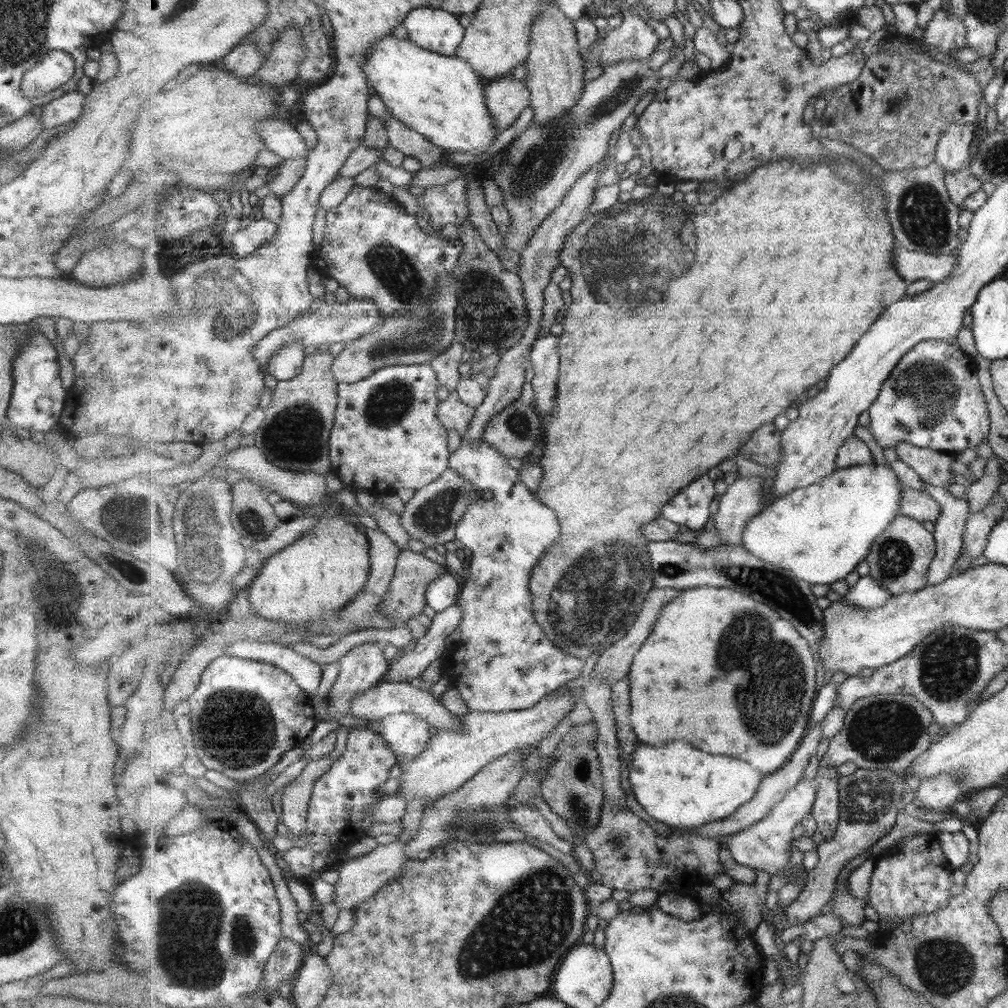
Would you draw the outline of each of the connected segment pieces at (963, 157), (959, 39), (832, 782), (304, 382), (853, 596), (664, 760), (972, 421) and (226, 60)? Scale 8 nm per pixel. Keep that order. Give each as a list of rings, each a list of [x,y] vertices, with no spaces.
[[[950,122],[941,132],[936,148],[937,166],[945,173],[954,173],[969,164],[973,142],[973,126]]]
[[[945,9],[937,10],[930,23],[923,29],[924,35],[921,39],[926,48],[939,58],[947,55],[949,49],[966,48],[968,44],[961,20],[957,20]]]
[[[821,767],[818,768],[815,777],[818,782],[818,791],[811,815],[825,841],[831,842],[835,838],[840,823],[839,779],[841,776],[835,767]]]
[[[325,348],[315,350],[306,356],[301,374],[293,380],[279,382],[274,391],[273,403],[266,409],[264,424],[254,439],[269,462],[279,468],[299,472],[312,470],[325,476],[333,471],[330,437],[339,406],[339,383],[332,368],[334,360],[335,356]]]
[[[868,574],[859,578],[848,596],[843,597],[843,600],[853,603],[856,607],[874,609],[882,607],[894,596],[895,594],[889,592],[878,580]]]
[[[687,742],[667,743],[661,748],[641,744],[637,754],[632,754],[629,784],[647,814],[673,829],[694,830],[735,814],[756,796],[765,775],[741,758],[707,754]]]
[[[925,340],[917,344],[901,359],[891,377],[885,381],[877,401],[869,408],[868,430],[881,448],[893,448],[907,442],[954,454],[964,448],[975,448],[989,436],[989,418],[985,396],[979,390],[975,368],[965,353],[942,340]]]
[[[243,42],[223,57],[218,65],[235,76],[246,78],[254,75],[266,60],[256,44]]]

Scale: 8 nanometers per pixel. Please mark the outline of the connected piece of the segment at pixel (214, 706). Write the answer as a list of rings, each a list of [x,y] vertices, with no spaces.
[[[224,655],[218,657],[215,662],[211,663],[207,667],[207,670],[202,673],[202,679],[195,691],[195,694],[189,698],[189,706],[187,706],[187,702],[185,704],[186,710],[187,708],[191,708],[191,710],[193,710],[193,714],[191,714],[193,724],[191,724],[191,720],[189,720],[189,725],[192,728],[193,734],[195,734],[195,748],[197,748],[197,756],[205,763],[205,766],[208,769],[219,771],[239,783],[251,780],[256,776],[264,776],[265,772],[267,772],[269,768],[273,768],[273,766],[281,760],[281,756],[283,756],[287,750],[293,750],[293,748],[301,746],[303,740],[308,738],[311,732],[315,730],[318,720],[315,717],[315,710],[313,709],[311,699],[312,696],[297,684],[296,679],[292,677],[291,674],[285,672],[285,670],[275,666],[274,664],[236,658],[235,656]]]

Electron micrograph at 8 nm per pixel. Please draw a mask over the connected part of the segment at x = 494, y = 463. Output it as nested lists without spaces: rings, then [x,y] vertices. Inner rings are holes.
[[[484,439],[477,443],[461,443],[461,445],[452,452],[449,466],[462,474],[467,480],[470,480],[478,490],[483,490],[486,494],[485,498],[478,498],[473,502],[473,506],[469,506],[469,510],[463,515],[463,518],[457,523],[456,538],[464,544],[472,552],[470,560],[470,569],[463,578],[462,592],[458,598],[458,604],[463,611],[464,617],[460,622],[460,641],[450,648],[449,657],[442,660],[442,671],[448,677],[448,685],[451,684],[459,690],[462,699],[467,703],[468,710],[479,710],[481,712],[503,712],[509,710],[525,710],[533,708],[540,700],[543,700],[548,694],[564,686],[572,685],[579,678],[581,670],[585,668],[585,658],[577,658],[572,654],[567,654],[565,650],[555,647],[551,643],[549,636],[546,636],[545,631],[539,626],[539,623],[534,617],[533,610],[533,595],[530,590],[530,580],[532,570],[537,566],[543,553],[549,548],[557,544],[560,540],[561,525],[557,513],[553,509],[543,505],[536,494],[523,482],[520,471],[513,468],[507,462],[507,457],[502,455],[491,443],[487,443]]]

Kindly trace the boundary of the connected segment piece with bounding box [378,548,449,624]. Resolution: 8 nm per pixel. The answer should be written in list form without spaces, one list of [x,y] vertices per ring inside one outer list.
[[[407,548],[400,552],[398,563],[395,569],[394,577],[391,581],[388,593],[385,600],[381,602],[378,611],[386,618],[391,618],[396,624],[407,623],[414,616],[423,614],[425,604],[428,604],[426,599],[426,590],[429,584],[441,574],[449,572],[445,565],[439,565],[433,560],[429,560],[427,556],[421,553],[413,552]]]

